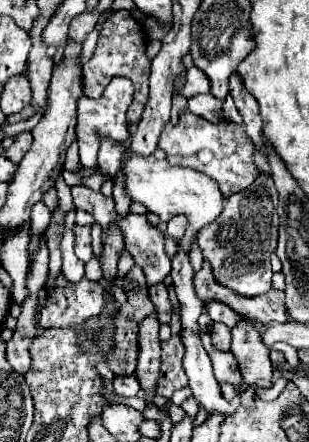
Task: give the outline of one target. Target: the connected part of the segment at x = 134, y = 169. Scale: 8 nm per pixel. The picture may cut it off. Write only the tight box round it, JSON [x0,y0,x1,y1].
[97,138,223,252]

